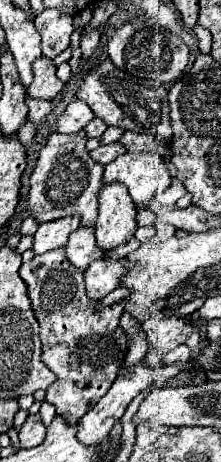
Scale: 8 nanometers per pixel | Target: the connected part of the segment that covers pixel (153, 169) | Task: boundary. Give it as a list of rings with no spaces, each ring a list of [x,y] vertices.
[[[155,152],[123,154],[109,162],[103,172],[105,184],[125,184],[131,200],[139,210],[149,208],[153,196],[159,196],[167,190],[171,176],[167,172],[165,160]]]

